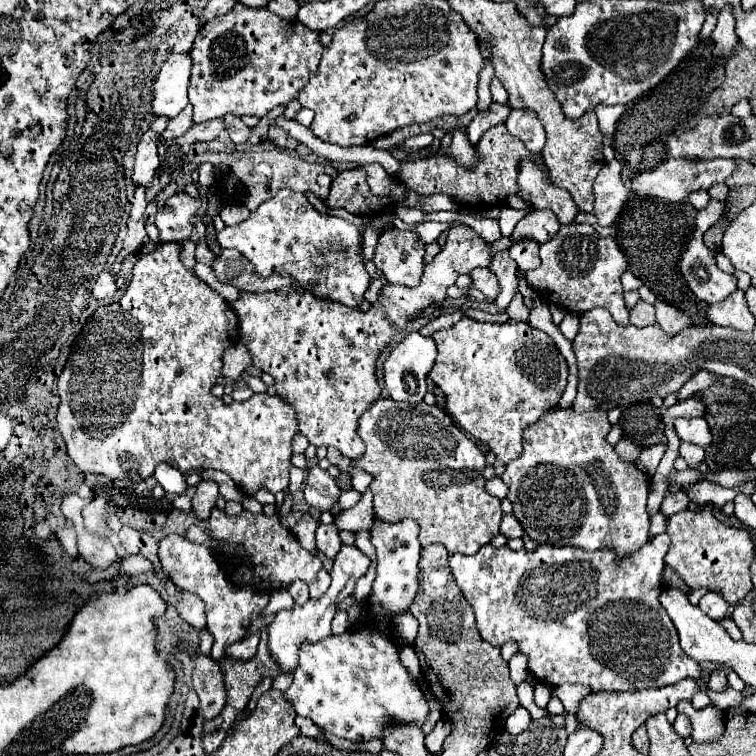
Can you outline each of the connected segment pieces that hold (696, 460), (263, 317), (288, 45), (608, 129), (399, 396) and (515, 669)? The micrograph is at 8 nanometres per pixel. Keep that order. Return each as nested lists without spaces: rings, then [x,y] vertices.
[[[682,443],[680,445],[680,455],[684,457],[684,461],[688,463],[690,469],[698,469],[702,465],[704,457],[706,457],[704,449],[698,447],[698,445],[694,445],[694,443]]]
[[[452,227],[442,251],[424,267],[418,287],[386,285],[370,311],[354,311],[334,301],[316,299],[312,293],[290,289],[290,293],[246,293],[232,301],[238,315],[242,343],[254,359],[254,367],[274,377],[274,389],[294,405],[300,433],[316,447],[336,447],[342,455],[358,459],[364,441],[358,437],[358,419],[380,397],[376,361],[380,353],[400,335],[406,325],[420,317],[438,299],[446,299],[446,289],[458,275],[476,267],[488,267],[490,245],[470,227]]]
[[[234,5],[226,15],[216,17],[202,25],[192,55],[192,77],[190,77],[190,103],[194,107],[194,123],[204,123],[210,119],[222,119],[224,115],[256,115],[266,117],[278,105],[288,105],[298,97],[300,89],[308,83],[308,75],[318,69],[324,45],[320,43],[320,33],[306,29],[300,21],[282,21],[282,17],[270,13],[268,9],[246,9],[246,5]]]
[[[598,105],[598,109],[594,111],[598,115],[600,131],[604,133],[604,137],[610,137],[614,133],[614,125],[618,117],[624,113],[624,105]]]
[[[410,333],[400,345],[394,347],[384,363],[384,383],[390,399],[420,403],[426,395],[426,373],[432,369],[436,357],[436,345],[432,337],[422,337],[420,333]]]
[[[516,653],[510,659],[510,677],[516,685],[524,683],[528,679],[528,665],[526,665],[526,657],[522,657],[520,653]]]

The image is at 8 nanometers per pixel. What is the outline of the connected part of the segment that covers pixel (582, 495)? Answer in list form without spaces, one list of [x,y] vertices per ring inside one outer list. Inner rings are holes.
[[[572,405],[542,415],[522,433],[524,451],[506,465],[502,481],[510,487],[512,513],[524,533],[538,545],[576,545],[586,551],[614,549],[618,555],[638,551],[650,539],[646,507],[650,477],[620,459],[606,441],[610,421],[604,409],[578,413]]]

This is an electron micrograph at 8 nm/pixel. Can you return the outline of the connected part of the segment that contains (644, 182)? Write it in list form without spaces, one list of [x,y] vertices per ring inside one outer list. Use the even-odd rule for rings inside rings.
[[[666,159],[662,165],[658,165],[652,171],[646,171],[633,179],[630,189],[638,195],[654,197],[654,199],[668,199],[668,201],[686,201],[690,191],[696,189],[710,189],[712,183],[724,181],[732,171],[736,169],[734,161],[730,159],[710,159],[710,161],[676,161],[676,159]]]

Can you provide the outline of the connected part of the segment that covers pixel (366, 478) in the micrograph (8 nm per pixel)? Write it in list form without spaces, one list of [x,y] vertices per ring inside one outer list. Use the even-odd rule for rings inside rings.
[[[352,467],[352,469],[350,469],[350,473],[352,473],[352,487],[354,487],[356,491],[364,493],[364,491],[368,489],[368,485],[370,485],[372,477],[370,477],[368,473],[364,473],[364,471],[358,471],[356,467]]]

